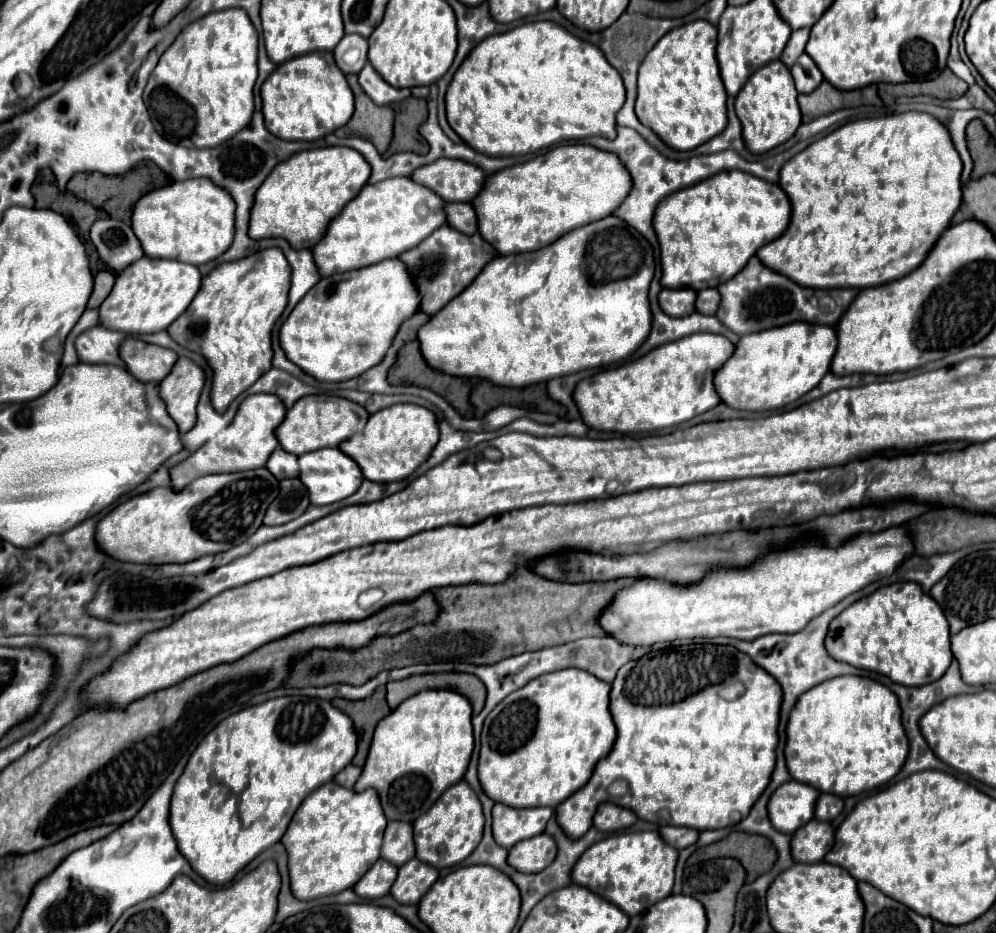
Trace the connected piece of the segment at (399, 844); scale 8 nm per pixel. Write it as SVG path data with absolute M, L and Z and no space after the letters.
M390 821L384 833L382 859L400 867L408 859L414 859L414 853L416 853L416 847L414 847L414 837L412 837L412 823Z

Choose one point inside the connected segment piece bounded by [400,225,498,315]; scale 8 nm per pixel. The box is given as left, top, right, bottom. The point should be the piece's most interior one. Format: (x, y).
(447, 262)

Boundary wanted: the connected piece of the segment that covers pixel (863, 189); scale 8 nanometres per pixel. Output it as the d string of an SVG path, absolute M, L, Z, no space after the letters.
M906 111L890 117L846 123L784 163L780 187L788 191L792 219L784 235L764 245L756 255L774 271L812 289L860 289L890 283L920 267L940 235L950 227L962 203L960 175L962 161L950 131L930 113Z

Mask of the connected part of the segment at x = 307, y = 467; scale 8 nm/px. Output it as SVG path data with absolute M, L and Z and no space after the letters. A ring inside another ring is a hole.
M320 449L298 457L300 463L300 481L308 487L312 505L330 505L342 501L358 491L364 481L364 475L354 459L344 455L340 449Z

